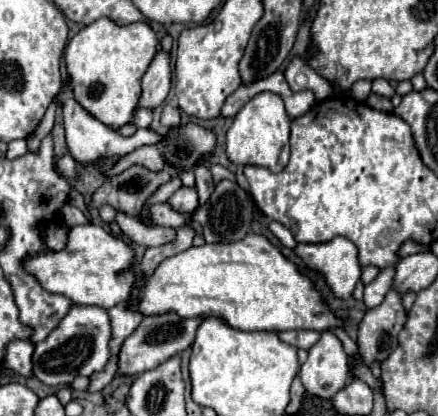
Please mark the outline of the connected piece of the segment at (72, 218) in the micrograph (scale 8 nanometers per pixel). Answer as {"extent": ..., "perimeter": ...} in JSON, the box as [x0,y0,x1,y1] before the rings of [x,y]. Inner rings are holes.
{"extent":[62,201,88,227],"perimeter":[[[68,201],[62,205],[62,219],[64,219],[64,223],[66,223],[68,227],[74,227],[74,225],[84,225],[84,223],[88,223],[88,221],[86,221],[86,217],[84,217],[84,213],[82,213],[78,207],[70,205]]]}

